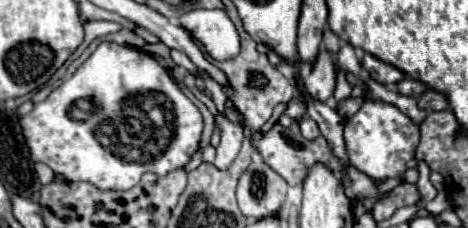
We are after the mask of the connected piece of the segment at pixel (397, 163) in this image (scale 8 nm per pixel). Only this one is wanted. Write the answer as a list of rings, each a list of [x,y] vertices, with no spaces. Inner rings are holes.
[[[366,99],[358,113],[348,117],[344,123],[344,141],[350,163],[376,181],[404,175],[406,163],[414,159],[418,137],[418,125],[414,125],[410,117],[406,117],[398,107],[374,99]]]

